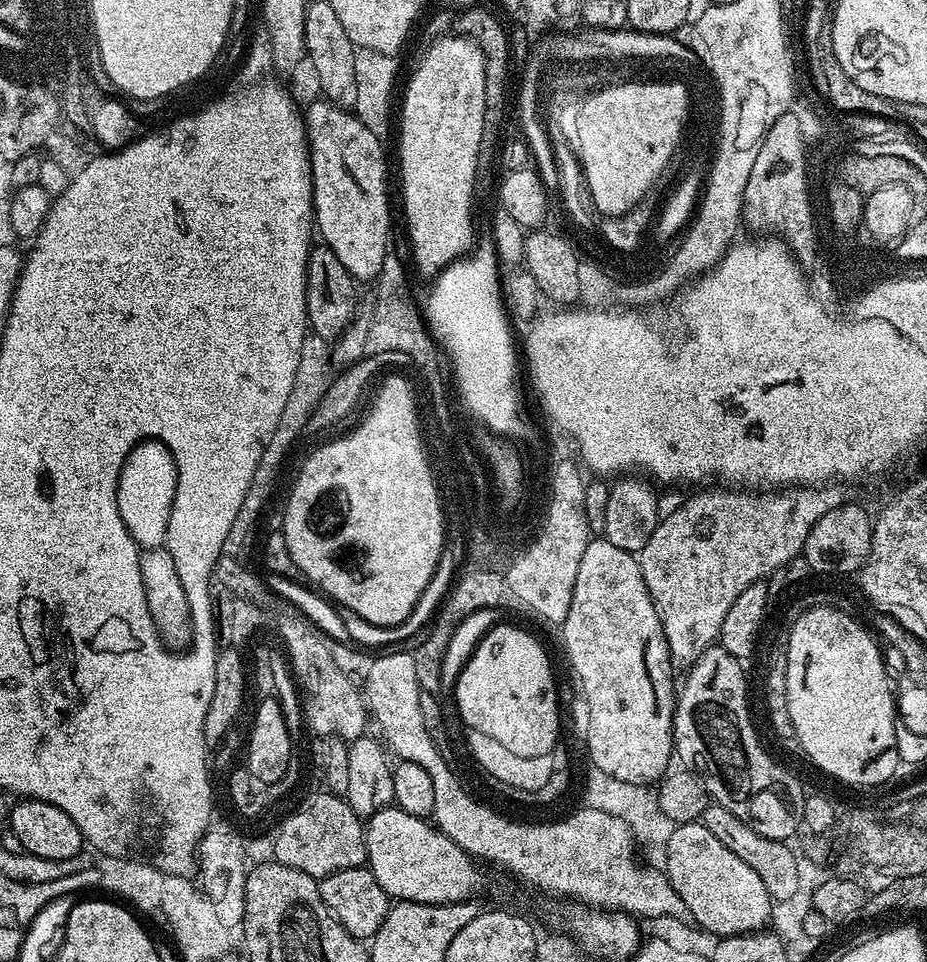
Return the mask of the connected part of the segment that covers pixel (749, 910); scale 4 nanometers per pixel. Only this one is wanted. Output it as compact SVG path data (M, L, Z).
M702 822L676 824L666 847L668 881L682 898L685 913L713 932L713 937L747 936L769 923L774 901L766 886L762 886L762 878L738 854L726 850Z

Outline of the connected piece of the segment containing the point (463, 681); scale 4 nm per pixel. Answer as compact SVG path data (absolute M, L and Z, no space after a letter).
M500 624L497 628L492 628L483 633L483 636L476 648L473 649L472 655L465 662L463 668L455 677L454 686L460 689L460 696L454 700L455 711L459 715L466 715L471 724L476 724L478 730L492 731L494 738L499 738L509 743L512 746L517 746L518 750L524 751L524 756L539 754L543 748L548 748L548 744L554 738L561 738L562 733L556 729L556 708L554 702L550 699L550 678L548 676L548 660L542 659L542 656L547 654L549 649L545 645L540 645L530 633L524 628L515 628L512 624Z

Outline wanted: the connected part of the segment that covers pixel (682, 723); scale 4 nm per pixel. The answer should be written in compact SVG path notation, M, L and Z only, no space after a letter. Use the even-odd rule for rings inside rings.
M713 646L692 665L684 680L684 689L679 689L674 700L672 714L672 735L674 752L703 781L704 788L715 803L721 804L730 814L734 814L746 826L758 830L762 838L791 841L796 831L801 831L804 818L804 797L806 789L780 764L772 761L770 753L764 749L762 741L756 737L752 716L748 713L748 680L739 659L730 655L722 646Z

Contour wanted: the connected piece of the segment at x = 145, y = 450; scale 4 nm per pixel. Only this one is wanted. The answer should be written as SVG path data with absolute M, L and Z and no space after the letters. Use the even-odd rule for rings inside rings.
M146 434L124 451L117 475L114 489L116 513L121 515L122 526L126 526L133 545L140 550L165 547L168 527L175 512L176 495L180 490L175 450L162 438Z

